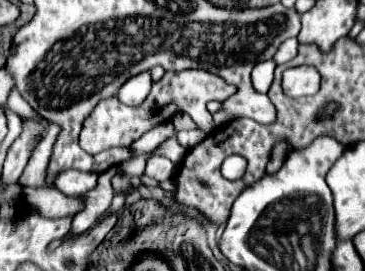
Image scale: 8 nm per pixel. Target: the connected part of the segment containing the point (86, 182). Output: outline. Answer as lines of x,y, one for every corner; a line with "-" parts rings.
67,169
67,171
61,171
59,177
55,177
55,187
69,197
77,197
81,193
87,193
95,185
97,185
97,173

